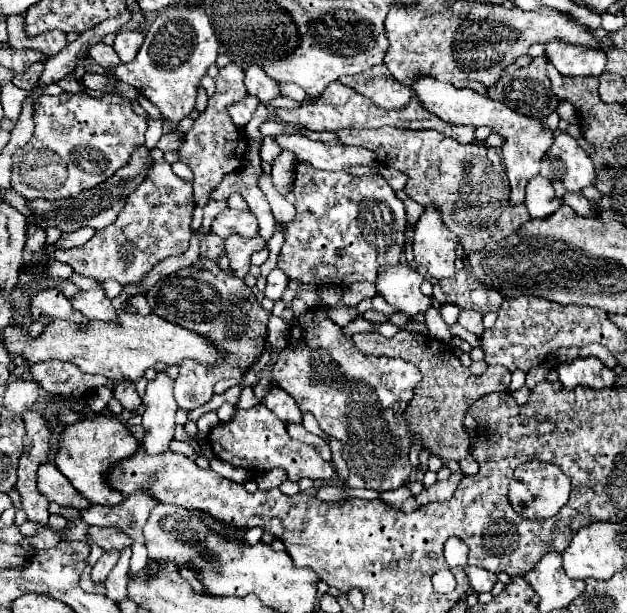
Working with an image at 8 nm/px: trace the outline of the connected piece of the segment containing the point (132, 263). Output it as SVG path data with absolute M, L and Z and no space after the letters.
M166 159L152 161L146 179L126 199L118 219L96 231L96 235L82 247L58 249L56 259L72 265L78 275L92 277L98 281L116 279L120 285L140 285L142 277L162 259L180 255L188 249L192 235L192 181L178 177Z

